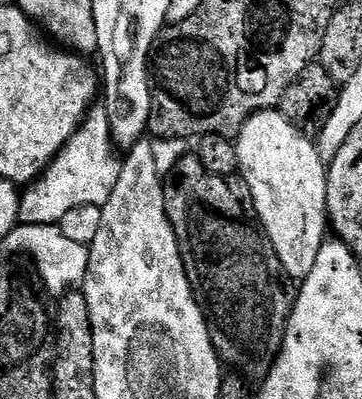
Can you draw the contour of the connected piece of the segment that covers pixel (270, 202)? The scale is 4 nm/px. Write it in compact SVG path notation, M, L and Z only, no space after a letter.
M279 109L255 111L239 135L235 136L234 142L240 158L239 174L244 184L252 190L260 224L274 245L274 253L278 253L278 261L282 261L285 276L292 281L303 281L310 269L314 269L314 261L318 261L318 249L322 249L330 231L326 205L328 173L326 164L320 159L317 144L303 135Z

